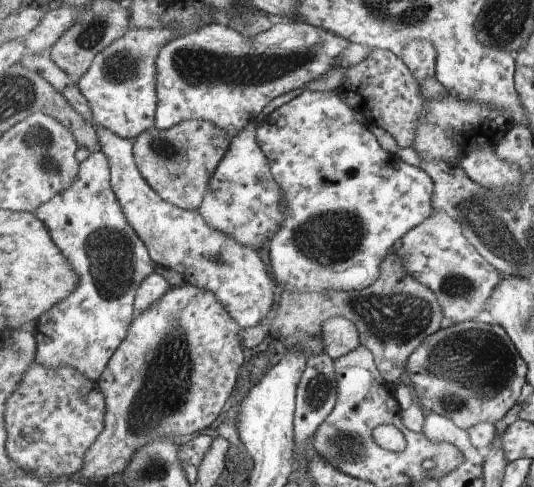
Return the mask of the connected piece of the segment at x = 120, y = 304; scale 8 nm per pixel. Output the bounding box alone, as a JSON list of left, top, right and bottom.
[34,151,156,383]

